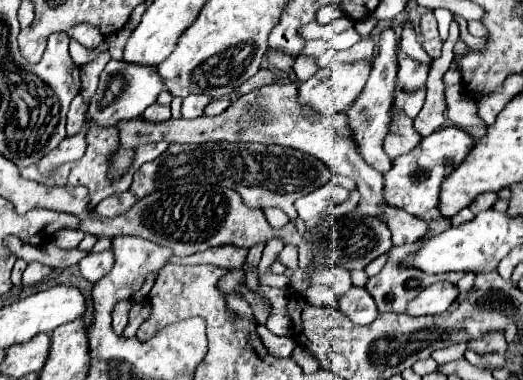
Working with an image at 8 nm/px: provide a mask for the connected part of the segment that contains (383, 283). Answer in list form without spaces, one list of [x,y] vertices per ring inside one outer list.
[[[417,242],[415,244],[403,244],[403,246],[393,246],[391,250],[389,250],[389,260],[387,260],[387,264],[383,266],[383,270],[377,274],[377,276],[373,276],[373,278],[369,278],[369,282],[367,282],[367,292],[373,296],[373,300],[375,300],[375,304],[377,304],[377,310],[379,312],[403,312],[405,310],[405,306],[407,306],[407,302],[411,302],[423,288],[427,288],[427,286],[431,286],[433,282],[439,282],[439,280],[447,280],[447,282],[451,282],[451,284],[455,284],[459,278],[463,278],[463,272],[447,272],[447,274],[437,274],[437,276],[429,276],[429,274],[425,274],[425,272],[421,272],[421,270],[415,270],[415,268],[401,268],[399,266],[399,262],[401,262],[401,256],[409,256],[411,252],[415,252],[417,250]]]

